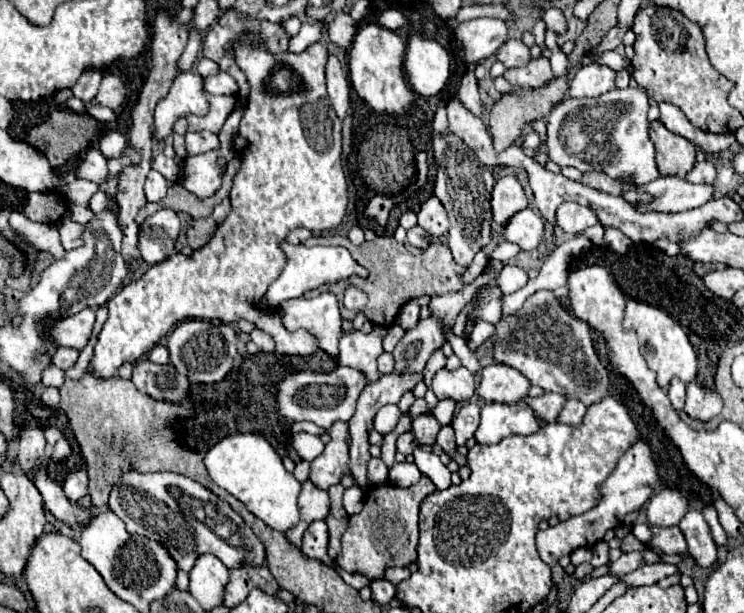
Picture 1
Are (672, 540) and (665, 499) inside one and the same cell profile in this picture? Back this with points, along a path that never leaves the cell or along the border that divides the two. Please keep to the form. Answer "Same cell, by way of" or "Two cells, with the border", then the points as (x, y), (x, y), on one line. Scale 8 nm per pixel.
Two cells, with the border (651, 527), (672, 527), (678, 525)

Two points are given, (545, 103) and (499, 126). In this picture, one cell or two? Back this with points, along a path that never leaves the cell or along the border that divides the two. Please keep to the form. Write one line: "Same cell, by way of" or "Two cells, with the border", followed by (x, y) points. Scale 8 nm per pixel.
Same cell, by way of (521, 104)

